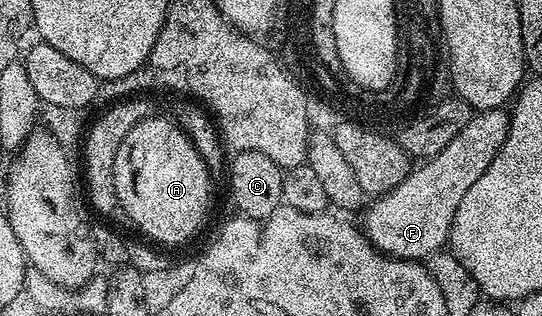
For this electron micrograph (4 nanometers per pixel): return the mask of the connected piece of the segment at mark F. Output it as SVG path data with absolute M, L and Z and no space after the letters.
M503 108L472 113L465 128L437 156L416 165L397 188L378 195L372 201L375 203L366 207L367 215L361 221L361 229L371 245L391 258L412 260L425 260L444 249L451 237L453 216L461 208L461 199L477 184L481 172L493 164L493 156L501 152L510 123L511 115Z

